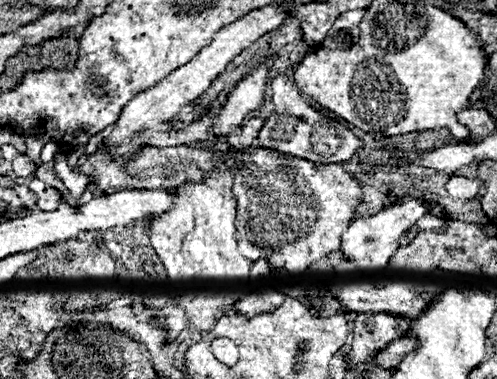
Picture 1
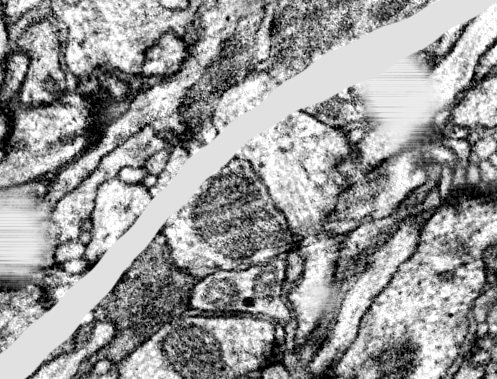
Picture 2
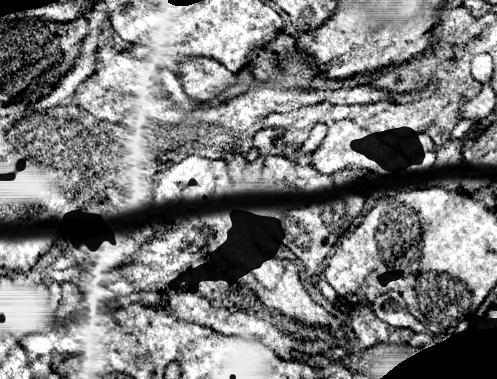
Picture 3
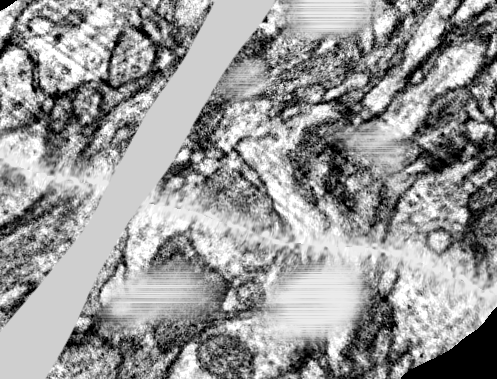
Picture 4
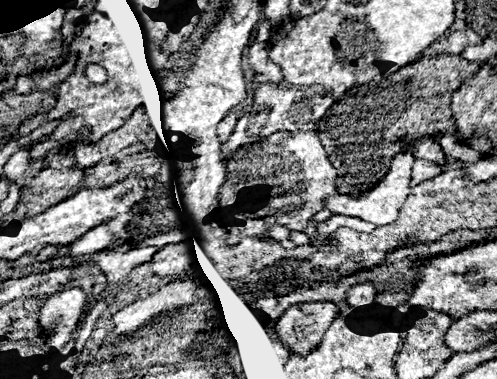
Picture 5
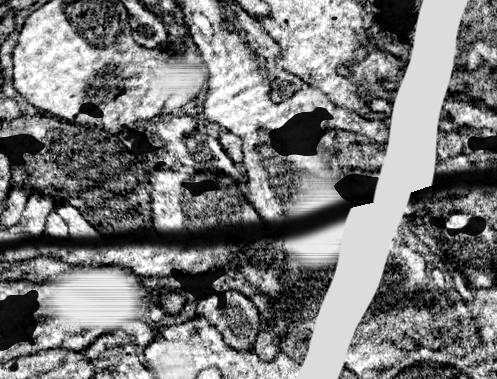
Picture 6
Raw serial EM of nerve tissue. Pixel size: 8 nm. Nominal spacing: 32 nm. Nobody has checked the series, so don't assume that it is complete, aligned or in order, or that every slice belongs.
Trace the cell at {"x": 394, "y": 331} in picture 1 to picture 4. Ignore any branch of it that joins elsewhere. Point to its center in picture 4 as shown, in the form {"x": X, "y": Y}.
{"x": 10, "y": 77}

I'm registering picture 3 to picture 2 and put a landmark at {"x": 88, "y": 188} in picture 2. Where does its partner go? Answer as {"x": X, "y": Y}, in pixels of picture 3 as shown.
{"x": 357, "y": 116}

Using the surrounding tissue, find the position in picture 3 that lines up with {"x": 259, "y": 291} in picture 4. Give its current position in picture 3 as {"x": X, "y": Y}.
{"x": 326, "y": 218}

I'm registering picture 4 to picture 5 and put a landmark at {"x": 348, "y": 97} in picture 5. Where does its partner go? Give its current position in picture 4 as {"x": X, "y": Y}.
{"x": 210, "y": 316}

